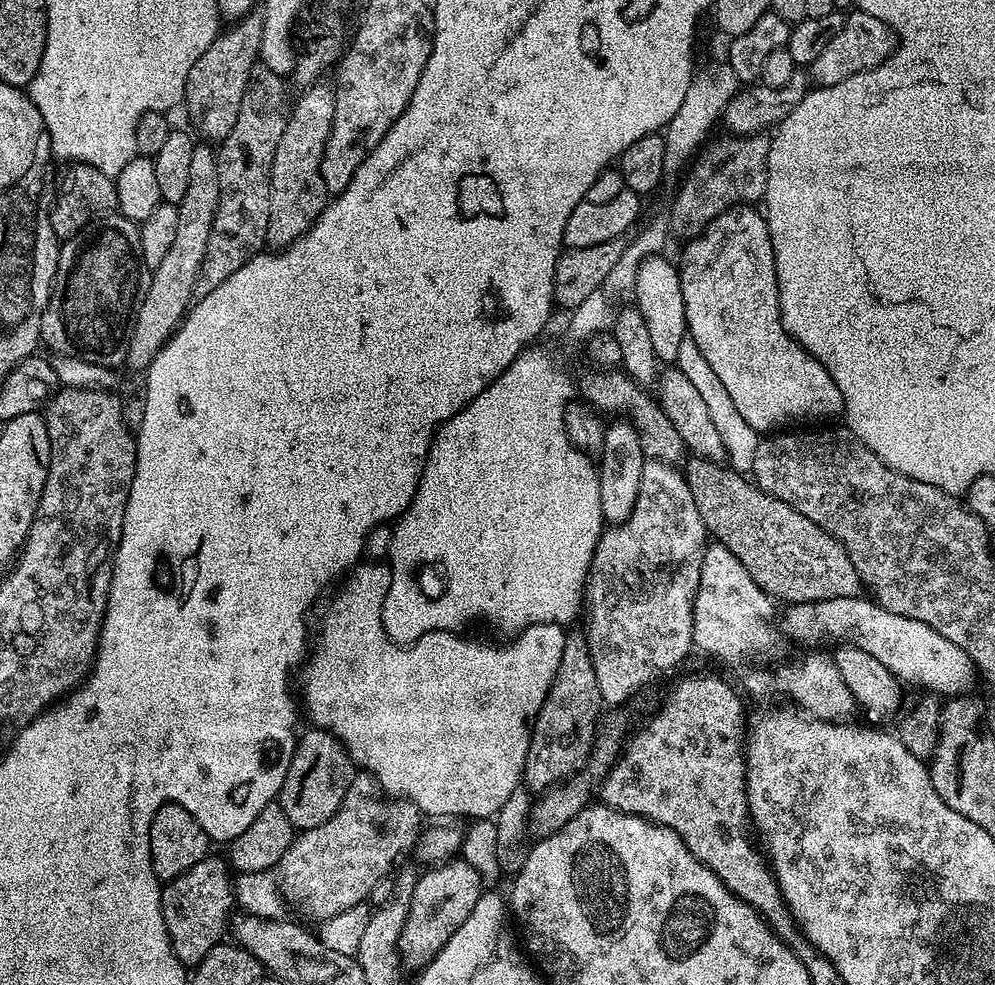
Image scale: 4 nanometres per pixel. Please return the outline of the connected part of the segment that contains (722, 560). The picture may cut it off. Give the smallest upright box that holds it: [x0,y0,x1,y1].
[692,542,776,664]

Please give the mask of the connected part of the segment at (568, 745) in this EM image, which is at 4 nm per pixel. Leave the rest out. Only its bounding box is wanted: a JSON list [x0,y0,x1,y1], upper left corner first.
[522,635,602,794]

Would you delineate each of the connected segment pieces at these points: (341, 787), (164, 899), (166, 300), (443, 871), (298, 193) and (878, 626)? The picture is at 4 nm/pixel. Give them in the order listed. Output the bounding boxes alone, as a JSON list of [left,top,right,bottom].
[[278,726,354,830],[160,854,236,969],[126,142,218,373],[400,858,482,969],[266,82,336,250],[784,595,978,698]]

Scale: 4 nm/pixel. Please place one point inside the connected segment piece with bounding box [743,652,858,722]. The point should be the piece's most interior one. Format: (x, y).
(814, 683)

